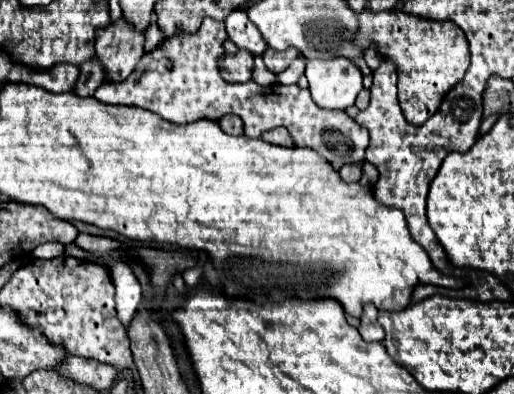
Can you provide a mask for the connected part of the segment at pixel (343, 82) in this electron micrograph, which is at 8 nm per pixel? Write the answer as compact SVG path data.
M343 57L337 59L327 59L327 61L309 61L305 77L309 79L309 91L313 101L323 107L323 109L335 109L335 111L345 111L355 103L357 93L363 89L363 75L361 71Z

